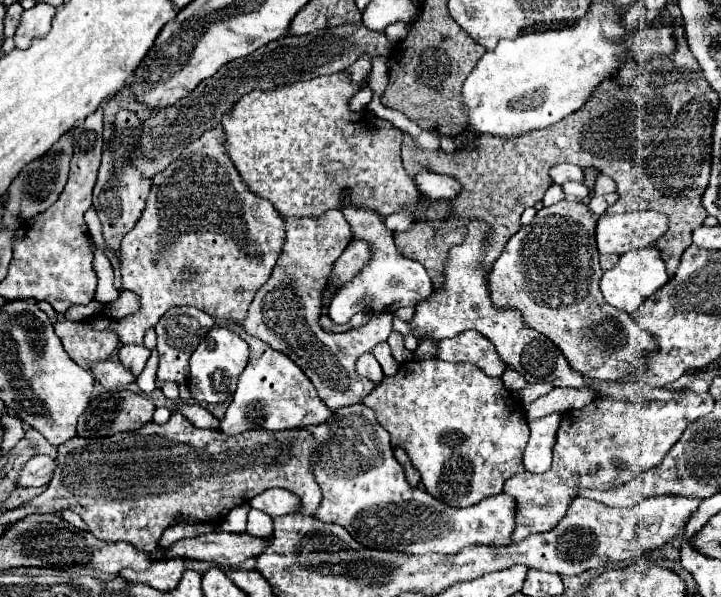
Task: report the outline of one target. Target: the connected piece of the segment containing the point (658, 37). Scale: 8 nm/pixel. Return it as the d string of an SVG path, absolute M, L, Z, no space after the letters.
M597 1L597 5L591 5L587 15L579 19L571 27L563 29L549 29L541 33L529 33L521 35L517 39L501 39L493 51L487 51L475 69L469 73L465 85L463 85L463 101L469 109L469 125L477 133L491 133L501 137L517 137L531 129L543 129L549 127L563 117L575 113L589 101L589 97L595 93L597 85L601 81L617 75L621 59L625 59L627 51L633 55L635 63L645 69L653 59L667 57L677 47L677 37L673 37L673 25L663 23L655 25L655 19L659 13L649 13L645 17L645 23L641 29L633 33L633 37L627 39L627 31L623 27L621 13L613 13L613 5L605 5L605 1Z

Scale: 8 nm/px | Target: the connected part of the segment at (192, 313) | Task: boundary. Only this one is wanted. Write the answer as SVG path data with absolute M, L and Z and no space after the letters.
M173 307L169 309L161 321L155 325L157 329L157 351L159 351L159 371L157 371L157 389L161 389L165 383L187 383L189 379L189 357L201 343L201 339L209 333L209 329L215 327L213 317L209 317L205 311L195 307Z

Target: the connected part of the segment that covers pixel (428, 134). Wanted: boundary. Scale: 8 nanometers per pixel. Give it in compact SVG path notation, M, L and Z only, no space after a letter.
M423 131L417 139L415 139L417 147L421 149L439 149L439 135L435 131Z

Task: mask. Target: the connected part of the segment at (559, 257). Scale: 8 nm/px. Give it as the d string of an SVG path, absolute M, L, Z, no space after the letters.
M565 199L537 211L535 219L509 239L489 273L491 301L497 309L521 311L525 325L553 341L577 373L601 381L617 381L635 373L637 381L643 381L647 371L647 353L657 351L657 343L651 333L633 321L629 313L621 313L605 303L599 291L601 275L603 271L599 267L599 253L595 247L595 217L587 205Z

